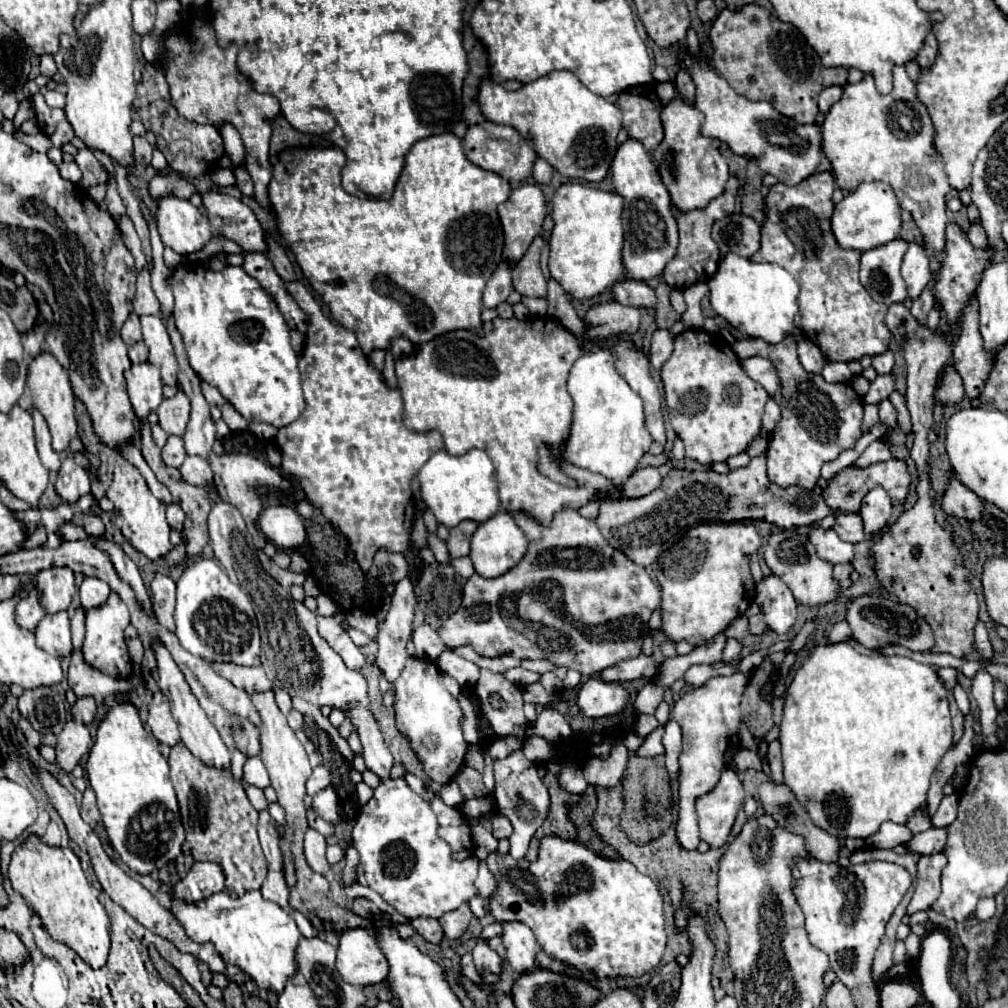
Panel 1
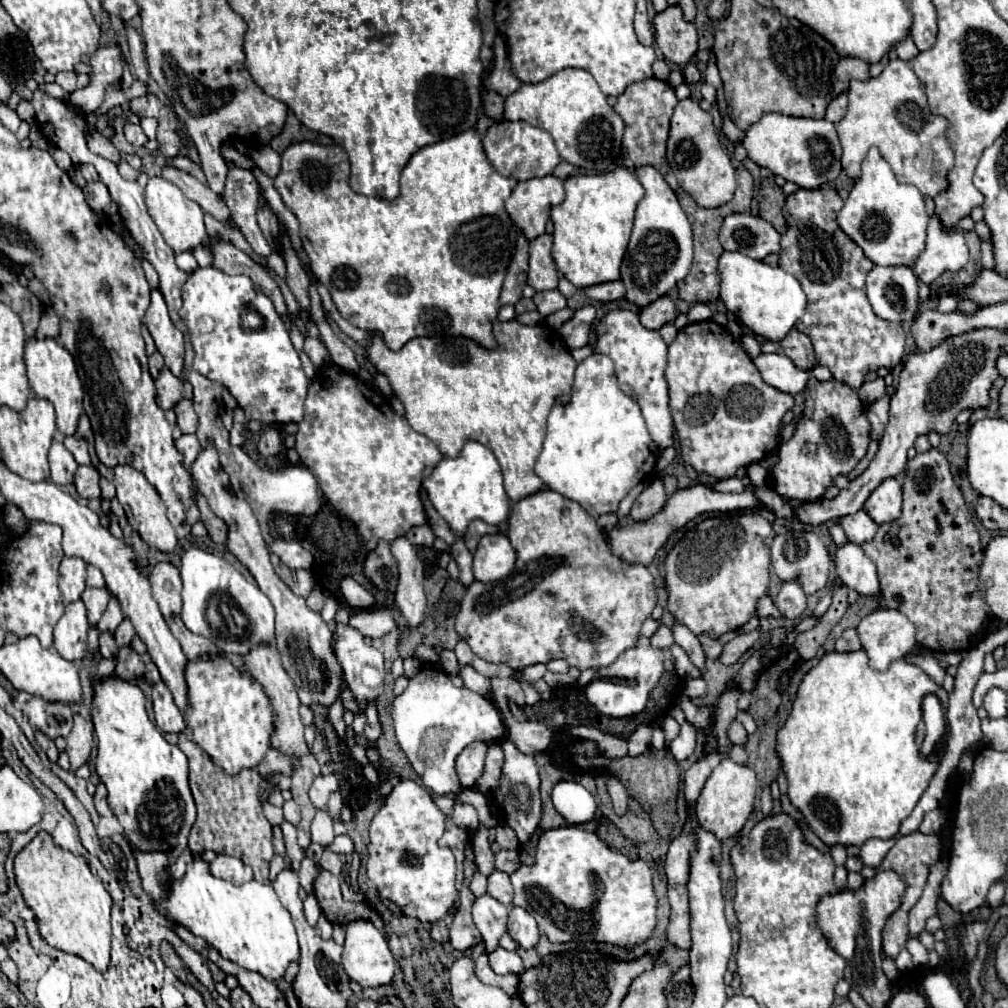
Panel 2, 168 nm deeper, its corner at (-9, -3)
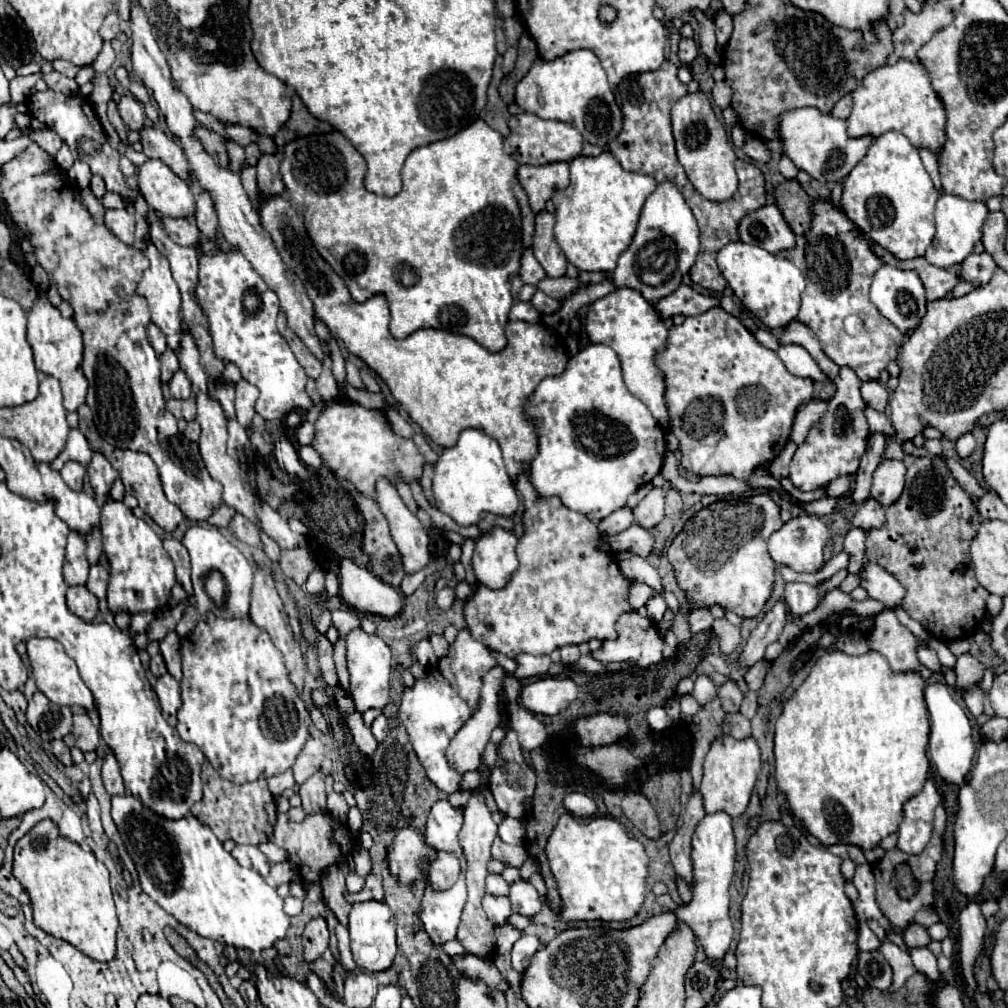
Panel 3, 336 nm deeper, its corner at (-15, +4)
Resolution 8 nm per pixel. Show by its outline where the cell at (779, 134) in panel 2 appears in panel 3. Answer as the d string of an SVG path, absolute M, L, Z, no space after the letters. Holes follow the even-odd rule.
M800 108L782 114L780 118L780 138L784 142L784 154L796 164L796 168L806 170L812 178L820 182L838 182L850 174L850 170L864 158L872 136L852 138L846 132L846 122L834 116L824 116L816 108Z

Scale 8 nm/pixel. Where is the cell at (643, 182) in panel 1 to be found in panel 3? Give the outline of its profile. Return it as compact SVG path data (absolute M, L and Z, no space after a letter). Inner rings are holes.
M662 182L648 196L640 214L634 240L628 250L624 250L624 254L618 258L618 266L614 270L614 284L616 288L628 286L640 290L642 296L652 306L656 306L660 298L672 294L680 286L682 272L688 272L692 268L698 248L698 226L692 210L688 208L674 184Z

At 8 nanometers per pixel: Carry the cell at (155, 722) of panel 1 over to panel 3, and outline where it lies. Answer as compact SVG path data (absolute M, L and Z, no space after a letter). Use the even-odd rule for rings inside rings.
M164 674L158 678L156 686L154 686L156 694L158 694L158 700L160 700L160 706L166 714L176 714L180 704L182 704L182 698L180 698L180 684L170 676L170 674Z

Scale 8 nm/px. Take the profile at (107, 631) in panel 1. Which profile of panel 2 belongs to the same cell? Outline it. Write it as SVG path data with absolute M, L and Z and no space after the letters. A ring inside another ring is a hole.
M110 597L110 603L108 603L108 607L106 607L106 611L104 611L104 615L102 615L100 623L98 623L98 631L114 635L118 625L124 621L124 617L126 615L122 613L122 605L118 605L118 599Z

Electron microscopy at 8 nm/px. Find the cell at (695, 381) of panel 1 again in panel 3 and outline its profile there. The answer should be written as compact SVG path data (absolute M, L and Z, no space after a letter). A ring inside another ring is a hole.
M716 306L698 316L688 316L680 326L668 330L666 348L654 358L664 378L664 398L668 406L670 432L680 440L682 468L698 476L734 476L744 480L754 468L770 464L786 446L796 410L814 396L810 378L794 376L786 370L774 350L758 344L744 324Z

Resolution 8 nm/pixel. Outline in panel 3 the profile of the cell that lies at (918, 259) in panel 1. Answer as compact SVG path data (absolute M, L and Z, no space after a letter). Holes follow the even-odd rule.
M942 194L938 198L936 204L936 238L932 242L932 246L926 250L926 260L938 268L948 268L954 264L960 264L972 250L974 244L982 238L982 226L988 218L988 206L986 202L978 202L978 200L966 200L960 196L952 196L952 194Z

